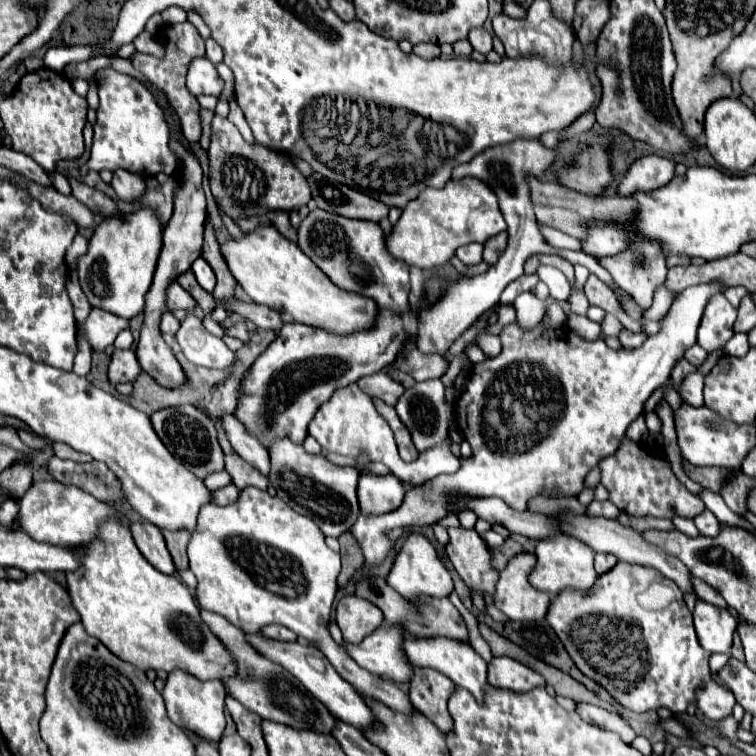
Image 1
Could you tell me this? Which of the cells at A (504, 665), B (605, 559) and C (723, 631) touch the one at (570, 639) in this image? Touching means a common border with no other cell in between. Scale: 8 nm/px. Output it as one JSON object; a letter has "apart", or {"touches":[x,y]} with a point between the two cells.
{"A":"apart","B":{"touches":[609,569]},"C":{"touches":[697,636]}}

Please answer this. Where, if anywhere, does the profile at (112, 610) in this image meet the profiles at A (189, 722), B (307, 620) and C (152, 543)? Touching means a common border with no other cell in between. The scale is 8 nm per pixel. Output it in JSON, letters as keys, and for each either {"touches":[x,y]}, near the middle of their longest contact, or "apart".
{"A":{"touches":[195,677]},"B":{"touches":[196,602]},"C":{"touches":[145,559]}}

